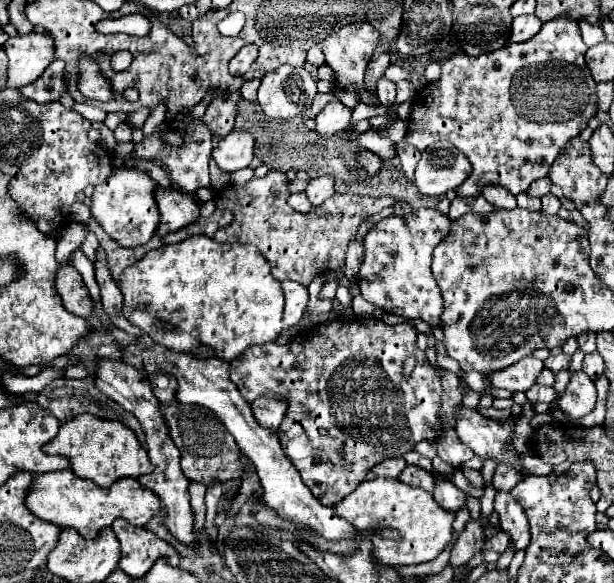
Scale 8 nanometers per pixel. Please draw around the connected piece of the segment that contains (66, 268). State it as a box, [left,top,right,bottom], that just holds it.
[55,264,93,318]

